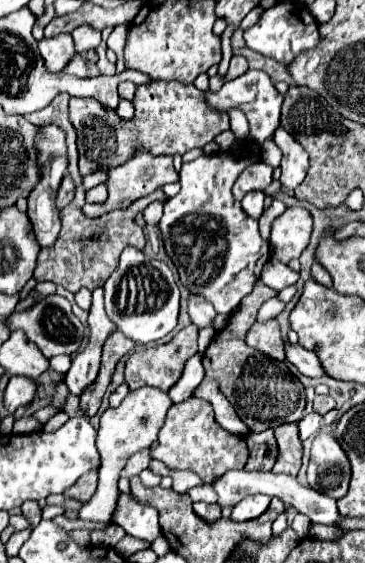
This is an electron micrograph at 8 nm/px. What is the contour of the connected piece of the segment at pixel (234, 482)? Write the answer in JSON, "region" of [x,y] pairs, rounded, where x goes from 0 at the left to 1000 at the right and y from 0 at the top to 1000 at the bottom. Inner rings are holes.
{"region":[[[630,835],[619,842],[608,842],[597,853],[581,853],[570,860],[592,877],[597,877],[597,895],[614,902],[636,902],[647,899],[668,881],[685,881],[685,877],[734,877],[734,881],[762,881],[778,895],[795,895],[805,899],[816,909],[849,917],[855,927],[866,931],[926,931],[932,927],[932,909],[926,909],[926,899],[921,899],[921,885],[904,885],[893,877],[877,877],[855,867],[838,867],[838,863],[822,863],[811,849],[789,845],[789,842],[751,842],[751,838],[679,838],[679,835]]]}

